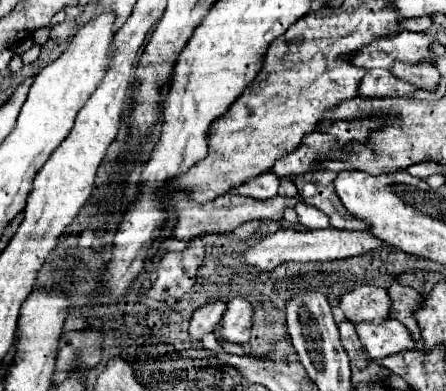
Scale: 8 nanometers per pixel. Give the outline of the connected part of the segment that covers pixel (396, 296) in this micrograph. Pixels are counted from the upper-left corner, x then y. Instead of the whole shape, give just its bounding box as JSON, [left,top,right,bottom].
[389,281,423,343]

